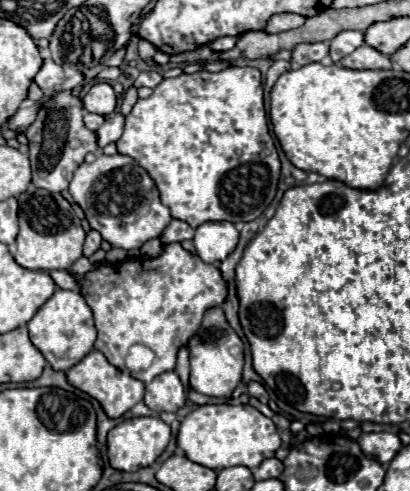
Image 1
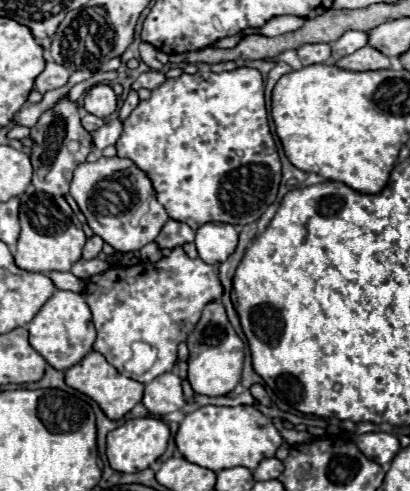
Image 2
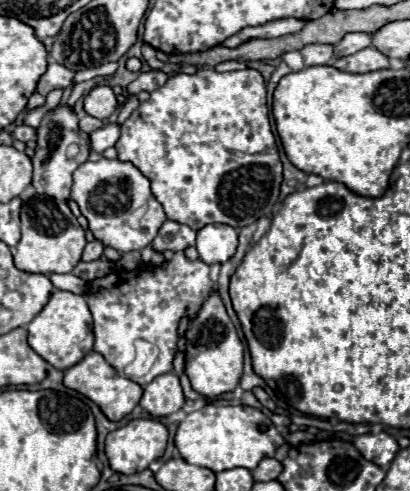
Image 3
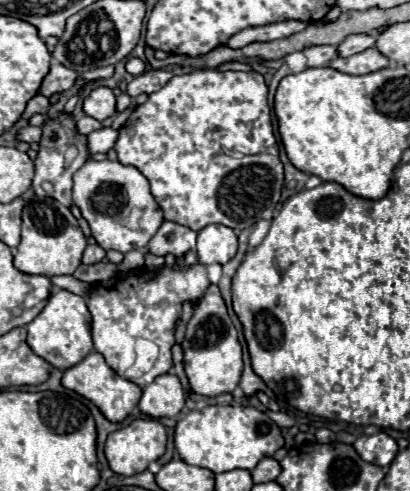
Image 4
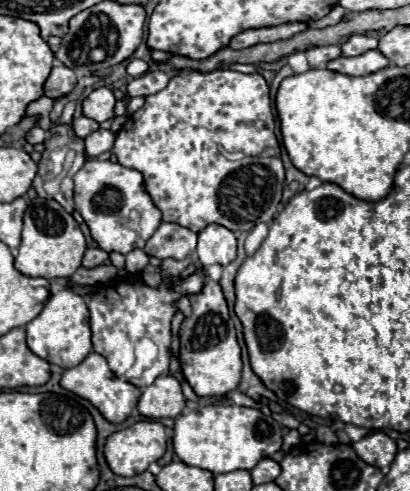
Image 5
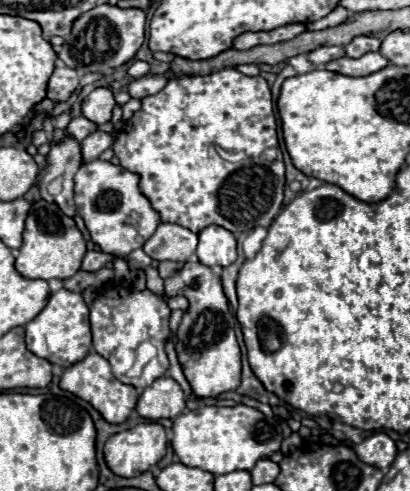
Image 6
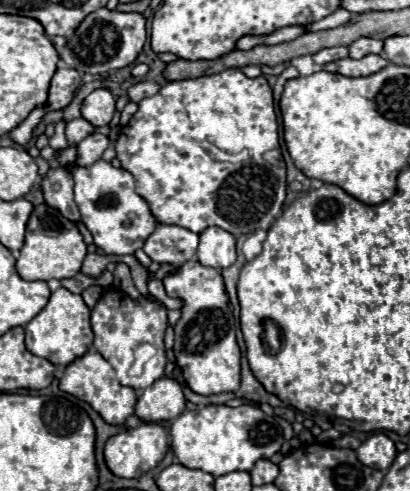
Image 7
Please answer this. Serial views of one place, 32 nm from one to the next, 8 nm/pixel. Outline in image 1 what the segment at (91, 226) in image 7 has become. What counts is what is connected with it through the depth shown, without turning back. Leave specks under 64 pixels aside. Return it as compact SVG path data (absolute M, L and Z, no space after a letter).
M120 152L114 156L100 154L92 164L78 166L68 192L84 210L90 228L98 230L100 236L116 248L140 248L144 242L158 238L172 220L170 210L160 202L158 188L150 174L136 164L136 160Z

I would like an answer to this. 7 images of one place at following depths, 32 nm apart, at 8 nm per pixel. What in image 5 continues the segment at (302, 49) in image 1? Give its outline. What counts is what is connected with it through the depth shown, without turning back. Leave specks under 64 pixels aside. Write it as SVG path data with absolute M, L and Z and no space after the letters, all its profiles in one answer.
M316 46L304 52L312 68L324 68L330 60L340 56L340 46Z

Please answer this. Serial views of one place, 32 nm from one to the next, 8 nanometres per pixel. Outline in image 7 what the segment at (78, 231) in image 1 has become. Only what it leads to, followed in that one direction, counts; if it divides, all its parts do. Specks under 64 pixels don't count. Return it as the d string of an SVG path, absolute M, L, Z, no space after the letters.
M38 204L34 206L28 224L26 224L26 238L24 246L20 248L20 258L16 260L16 270L24 280L64 280L64 278L74 278L80 268L82 260L86 256L86 242L76 228L76 224L60 214L60 210L48 206L48 204Z

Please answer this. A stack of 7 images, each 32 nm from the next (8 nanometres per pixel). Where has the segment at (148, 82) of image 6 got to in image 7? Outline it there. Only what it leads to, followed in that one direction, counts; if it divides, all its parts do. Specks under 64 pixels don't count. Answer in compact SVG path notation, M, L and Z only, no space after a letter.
M140 80L128 88L128 96L130 96L130 100L140 102L146 96L154 96L160 88L162 88L160 80Z

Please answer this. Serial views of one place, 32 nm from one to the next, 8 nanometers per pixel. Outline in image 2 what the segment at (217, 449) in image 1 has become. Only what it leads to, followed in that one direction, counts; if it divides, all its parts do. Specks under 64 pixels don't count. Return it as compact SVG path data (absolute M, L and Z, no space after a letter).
M202 406L186 414L176 434L176 446L182 456L214 472L234 466L246 466L254 470L260 460L272 458L280 444L282 436L272 420L254 406Z

